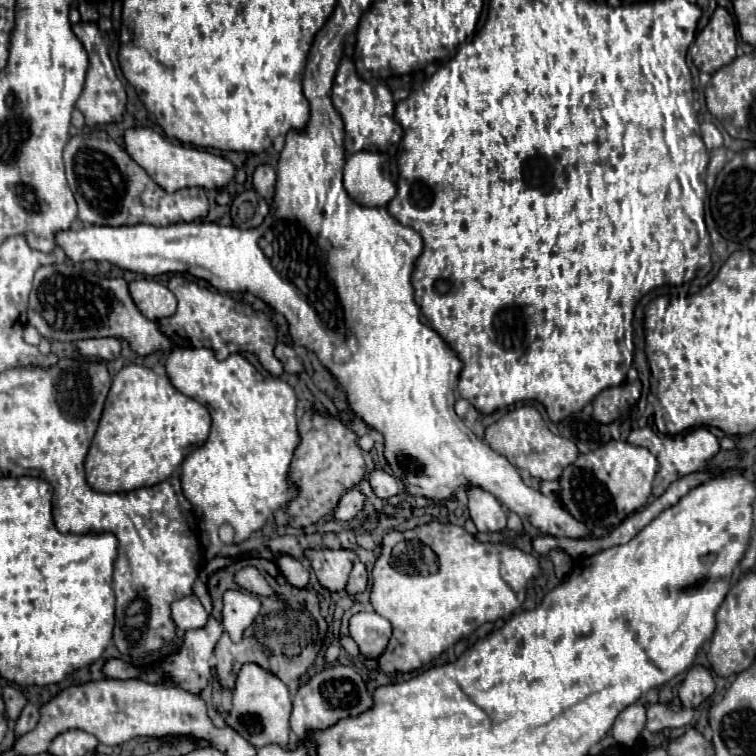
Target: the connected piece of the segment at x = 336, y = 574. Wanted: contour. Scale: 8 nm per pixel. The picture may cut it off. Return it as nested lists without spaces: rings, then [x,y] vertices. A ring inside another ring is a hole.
[[[308,548],[304,550],[304,558],[312,566],[318,582],[328,588],[330,592],[344,590],[348,574],[352,570],[352,564],[356,560],[356,554],[352,550],[330,550],[330,548]]]

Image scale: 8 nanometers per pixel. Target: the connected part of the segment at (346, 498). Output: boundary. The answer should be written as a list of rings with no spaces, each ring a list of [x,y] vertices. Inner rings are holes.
[[[351,489],[340,498],[338,510],[336,510],[336,518],[338,520],[350,520],[354,518],[363,509],[365,503],[364,495],[356,490]]]

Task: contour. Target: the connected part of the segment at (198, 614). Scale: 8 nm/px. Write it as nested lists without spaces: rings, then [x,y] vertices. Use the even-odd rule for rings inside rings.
[[[186,596],[172,602],[172,620],[180,630],[194,630],[206,624],[208,612],[196,596]]]

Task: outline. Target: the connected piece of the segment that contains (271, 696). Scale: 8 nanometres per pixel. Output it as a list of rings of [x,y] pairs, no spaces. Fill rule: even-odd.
[[[250,662],[244,664],[236,676],[236,684],[232,690],[232,708],[226,716],[226,724],[240,736],[244,736],[254,748],[262,748],[268,744],[280,744],[282,748],[286,748],[290,734],[290,710],[292,700],[286,684],[272,672]]]

